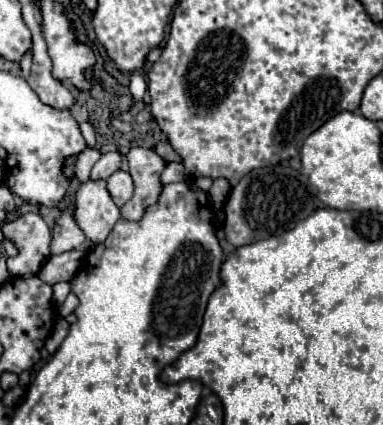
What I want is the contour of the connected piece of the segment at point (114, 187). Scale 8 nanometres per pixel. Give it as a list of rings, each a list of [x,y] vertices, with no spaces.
[[[117,170],[107,180],[107,190],[117,206],[123,206],[133,196],[133,178],[125,170]]]

